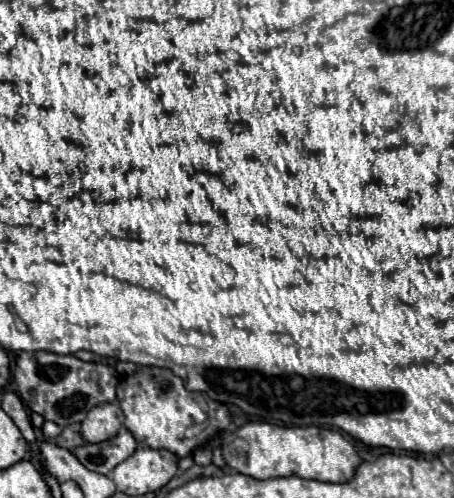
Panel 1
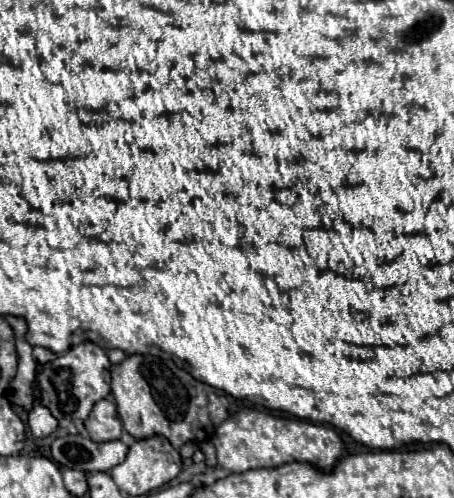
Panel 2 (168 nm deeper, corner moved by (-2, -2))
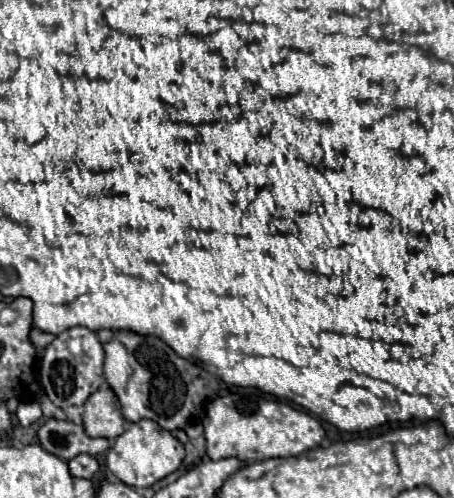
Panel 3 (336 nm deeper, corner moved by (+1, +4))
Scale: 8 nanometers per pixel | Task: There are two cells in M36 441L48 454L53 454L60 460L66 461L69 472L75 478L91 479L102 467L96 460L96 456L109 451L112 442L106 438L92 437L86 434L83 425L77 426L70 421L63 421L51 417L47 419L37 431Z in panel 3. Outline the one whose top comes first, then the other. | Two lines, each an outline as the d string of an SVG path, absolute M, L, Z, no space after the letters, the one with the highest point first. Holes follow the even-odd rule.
M51 417L37 431L36 441L48 454L63 461L71 461L79 454L96 457L109 451L112 442L106 438L86 434L83 425Z
M79 454L79 457L66 461L69 472L75 478L91 479L92 476L102 467L95 457L89 454Z

